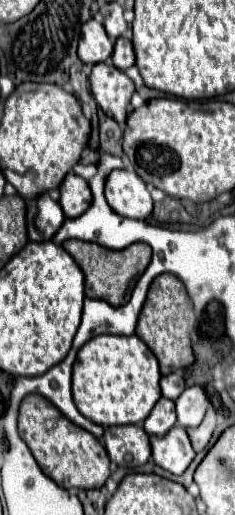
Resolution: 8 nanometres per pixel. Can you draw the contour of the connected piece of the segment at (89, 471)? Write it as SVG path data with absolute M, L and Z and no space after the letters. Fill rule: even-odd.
M29 394L19 410L19 436L29 446L41 470L61 488L103 488L109 478L109 456L101 442L87 430L69 422L47 398Z

